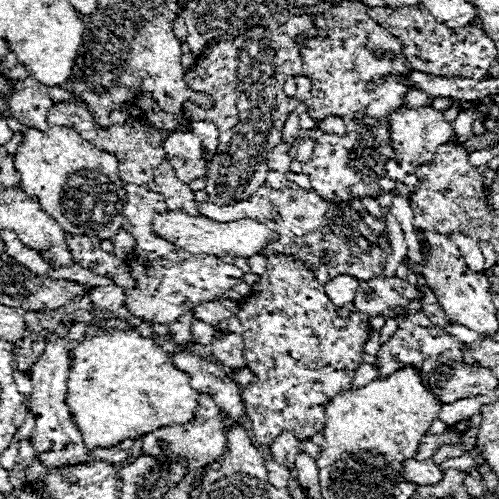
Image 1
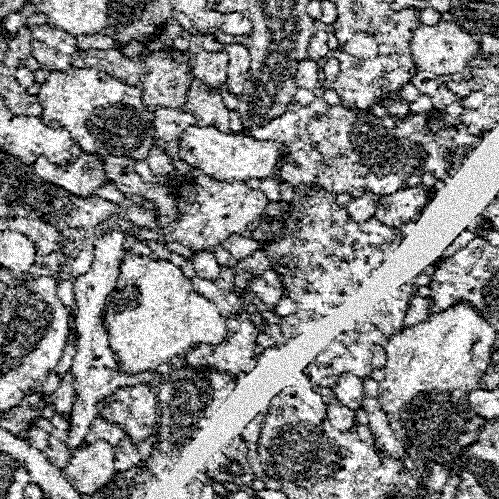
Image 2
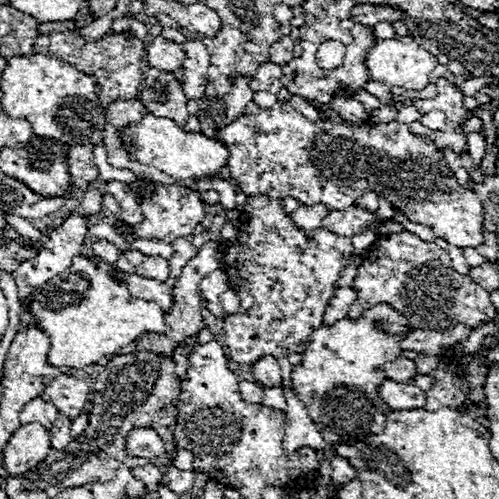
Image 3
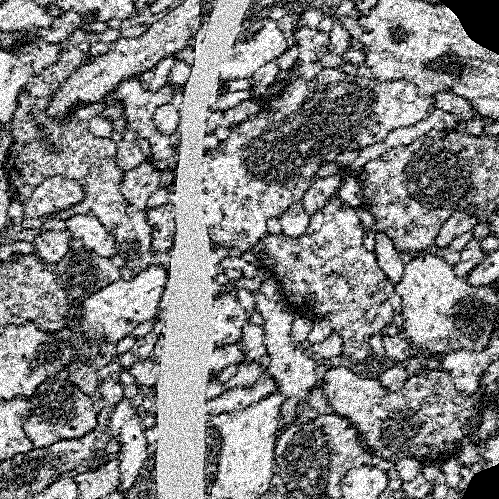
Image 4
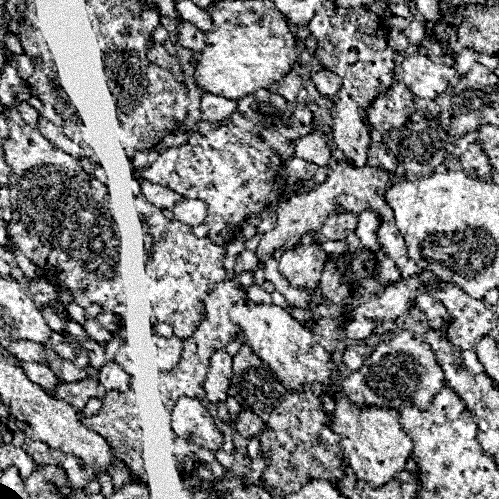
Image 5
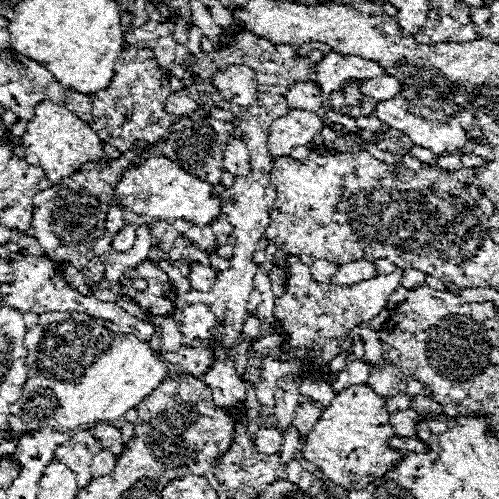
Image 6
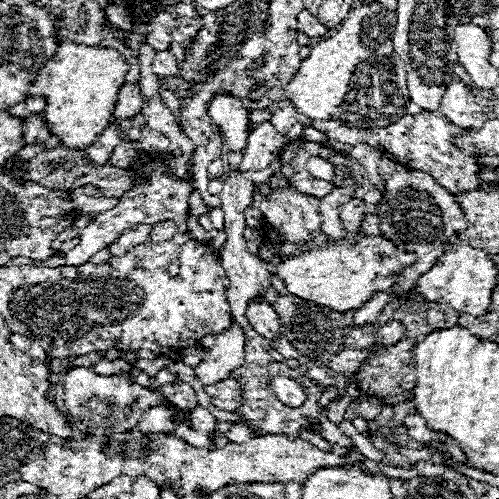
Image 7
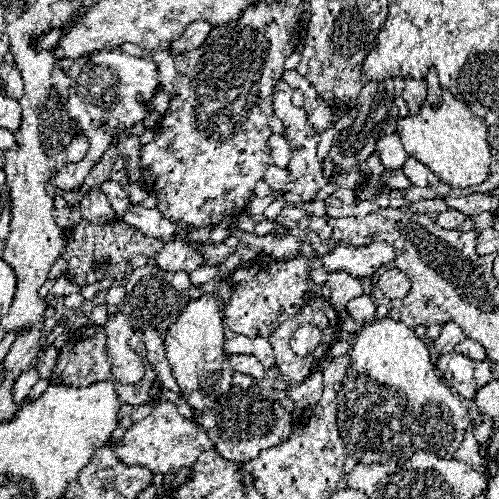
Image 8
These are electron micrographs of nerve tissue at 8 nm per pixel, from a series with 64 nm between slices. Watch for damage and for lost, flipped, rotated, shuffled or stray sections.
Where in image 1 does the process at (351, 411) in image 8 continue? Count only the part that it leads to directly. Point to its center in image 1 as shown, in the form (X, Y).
(121, 389)

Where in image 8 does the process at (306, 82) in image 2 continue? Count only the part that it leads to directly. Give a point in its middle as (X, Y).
(149, 220)

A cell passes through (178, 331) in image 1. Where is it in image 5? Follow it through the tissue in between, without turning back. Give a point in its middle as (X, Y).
(367, 223)

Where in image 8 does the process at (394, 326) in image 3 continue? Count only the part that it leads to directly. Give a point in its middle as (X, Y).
(454, 143)

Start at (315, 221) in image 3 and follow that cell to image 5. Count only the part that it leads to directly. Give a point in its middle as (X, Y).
(191, 210)

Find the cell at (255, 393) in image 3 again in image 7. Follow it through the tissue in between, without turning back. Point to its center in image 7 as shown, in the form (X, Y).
(163, 64)

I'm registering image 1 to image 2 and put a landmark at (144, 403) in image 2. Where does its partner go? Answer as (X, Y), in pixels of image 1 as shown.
(100, 480)

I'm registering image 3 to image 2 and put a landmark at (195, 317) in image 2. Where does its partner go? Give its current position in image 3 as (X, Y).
(142, 315)

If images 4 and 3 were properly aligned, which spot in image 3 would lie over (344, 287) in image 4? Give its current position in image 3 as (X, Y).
(281, 290)

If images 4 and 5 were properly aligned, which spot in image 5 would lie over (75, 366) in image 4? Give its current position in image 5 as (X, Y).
(348, 369)

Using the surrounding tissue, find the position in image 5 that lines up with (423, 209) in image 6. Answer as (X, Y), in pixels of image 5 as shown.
(57, 229)

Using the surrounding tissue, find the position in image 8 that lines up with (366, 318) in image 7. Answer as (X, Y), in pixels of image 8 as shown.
(153, 351)

